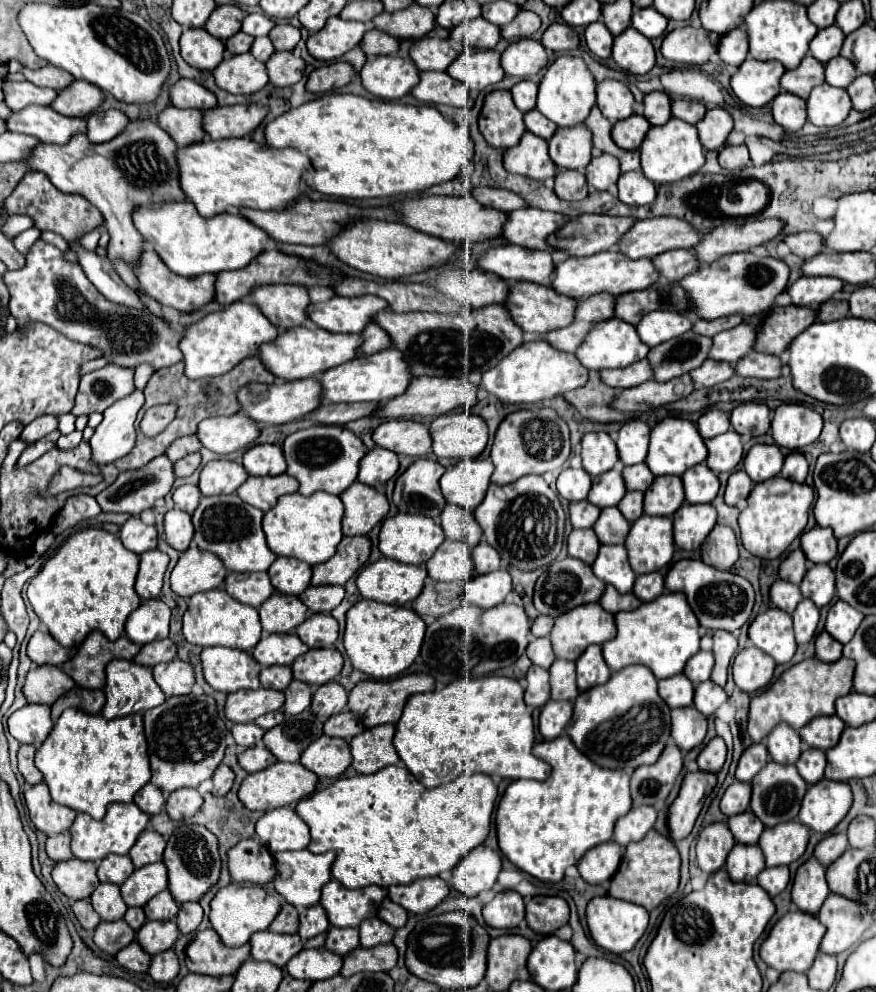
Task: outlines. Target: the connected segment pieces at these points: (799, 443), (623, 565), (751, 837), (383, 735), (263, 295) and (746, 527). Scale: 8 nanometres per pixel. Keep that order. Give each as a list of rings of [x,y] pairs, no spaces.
[[[781,404],[771,420],[775,444],[789,450],[799,450],[813,444],[823,428],[823,418],[803,404]]]
[[[621,544],[601,546],[599,556],[593,562],[593,572],[599,580],[615,586],[621,594],[631,592],[631,588],[635,584],[635,578],[637,578],[635,572],[631,570],[631,566],[629,566],[627,550]]]
[[[751,810],[735,814],[733,818],[729,818],[727,824],[735,836],[735,842],[741,842],[741,844],[757,844],[761,832],[765,830],[765,826]]]
[[[381,724],[357,734],[351,742],[351,756],[353,768],[359,774],[373,774],[389,764],[397,764],[399,756],[393,746],[393,724]]]
[[[269,284],[253,290],[251,298],[281,332],[303,326],[303,322],[309,318],[307,288],[293,284]]]
[[[781,476],[755,484],[747,498],[747,508],[739,514],[741,544],[759,558],[779,558],[789,544],[805,530],[809,506],[813,502],[813,490],[807,484],[785,480]]]

